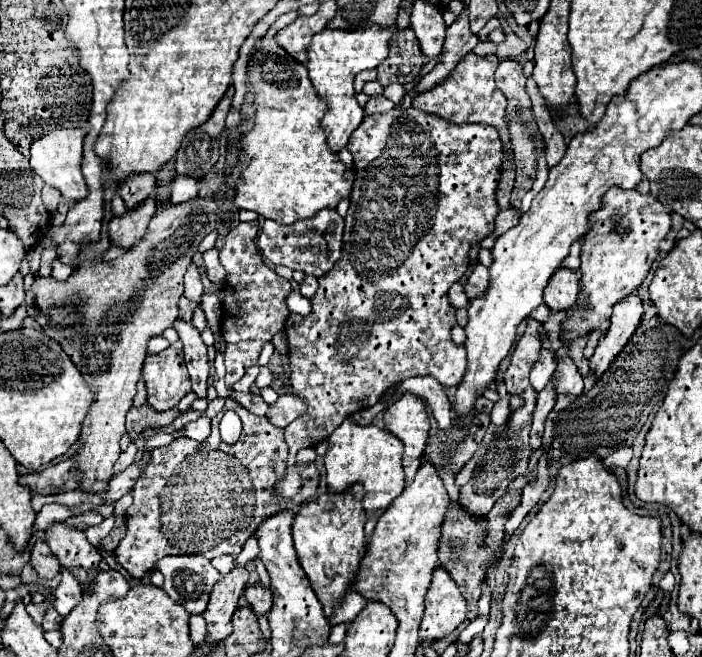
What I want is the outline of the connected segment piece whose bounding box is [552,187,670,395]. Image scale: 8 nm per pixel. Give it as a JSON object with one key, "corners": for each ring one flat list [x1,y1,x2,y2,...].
{"corners":[[612,187,606,191,602,199,602,207,590,215,588,231,584,235,582,253,580,253,580,299,566,311,566,319,562,321,562,349,564,355,558,357,556,373,552,375,556,395,560,393,582,393,582,375,570,357,570,345,580,337,588,337,592,331,600,331,604,335,610,325,610,315,614,303,624,299,628,293,638,289,642,279,646,277,652,261,660,251,660,241,666,237,670,229,670,213,664,205,658,203,654,195,640,195,636,189,626,191,620,187]]}

